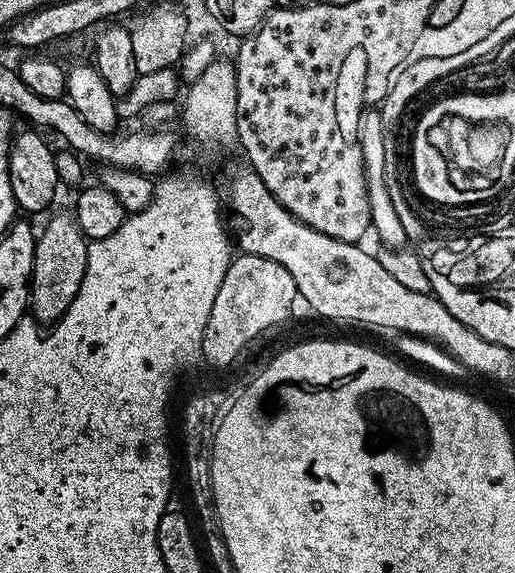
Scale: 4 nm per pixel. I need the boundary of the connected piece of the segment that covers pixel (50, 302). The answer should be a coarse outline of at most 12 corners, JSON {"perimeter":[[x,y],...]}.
{"perimeter":[[71,213],[39,231],[30,314],[55,324],[86,276],[89,239]]}

